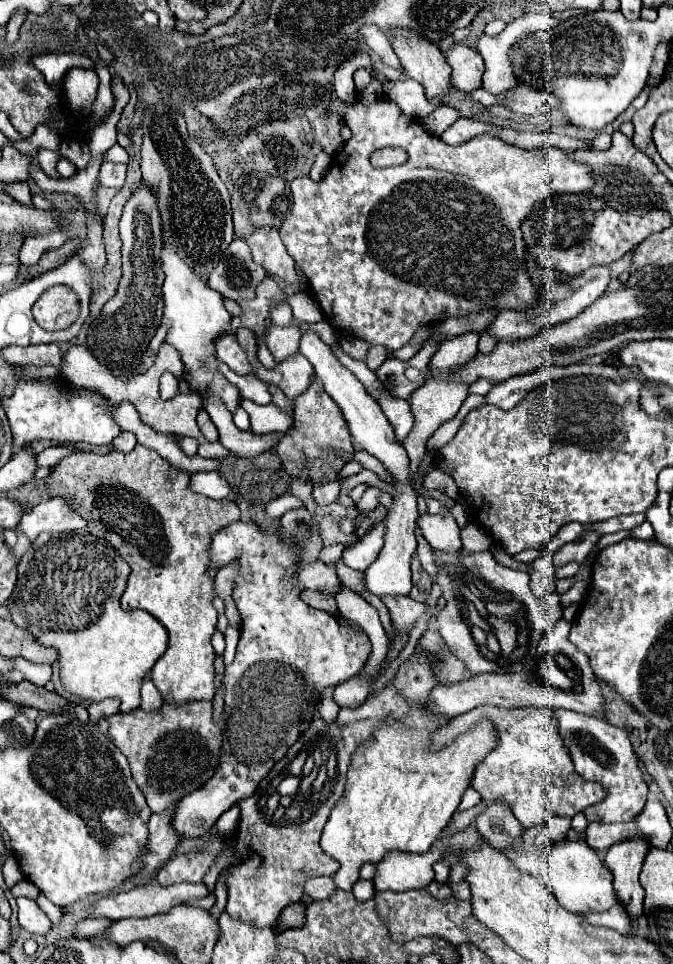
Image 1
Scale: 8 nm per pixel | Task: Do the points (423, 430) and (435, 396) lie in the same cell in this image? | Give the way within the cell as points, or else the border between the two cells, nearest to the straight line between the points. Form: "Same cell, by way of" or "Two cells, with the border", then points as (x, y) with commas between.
Same cell, by way of (432, 422)

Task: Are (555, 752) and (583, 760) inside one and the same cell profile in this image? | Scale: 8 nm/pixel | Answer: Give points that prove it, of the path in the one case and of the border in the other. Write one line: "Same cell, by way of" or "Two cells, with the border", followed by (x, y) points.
Two cells, with the border (553, 713), (557, 718), (557, 733), (560, 733), (561, 739), (568, 749), (576, 772), (584, 780), (601, 784), (605, 788), (605, 794)

